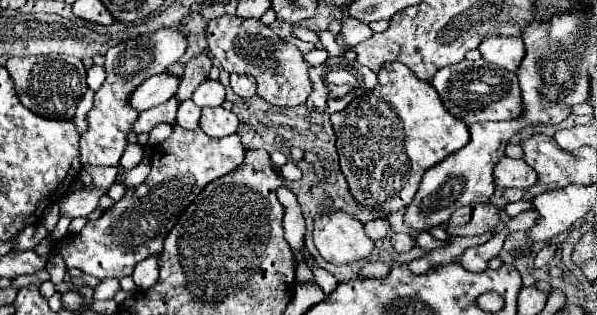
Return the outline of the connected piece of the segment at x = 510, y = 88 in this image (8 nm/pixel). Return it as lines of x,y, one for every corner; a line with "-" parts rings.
482,58
476,62
462,60
458,64
438,70
432,78
432,86
440,94
446,110
466,126
490,120
516,120
526,114
516,74
508,74
508,70
492,66

